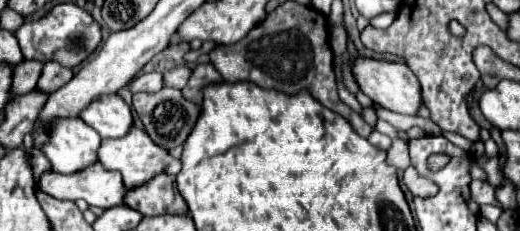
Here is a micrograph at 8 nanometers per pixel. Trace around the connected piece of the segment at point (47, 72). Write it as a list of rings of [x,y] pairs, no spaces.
[[[48,62],[42,68],[42,74],[38,78],[36,88],[40,92],[50,94],[50,92],[56,92],[56,88],[62,88],[62,84],[66,84],[70,80],[72,80],[72,70],[70,68],[64,68],[64,66],[56,64],[56,62]]]

